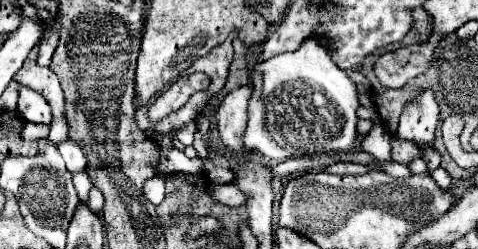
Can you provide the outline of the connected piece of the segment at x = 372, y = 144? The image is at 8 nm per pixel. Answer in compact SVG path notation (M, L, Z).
M376 123L370 131L370 135L362 141L362 149L370 155L374 155L378 161L382 163L390 163L392 161L392 135L388 133L388 129L384 129L384 125Z

